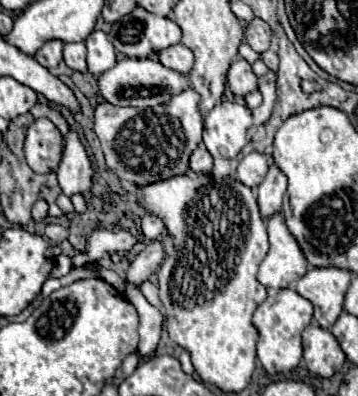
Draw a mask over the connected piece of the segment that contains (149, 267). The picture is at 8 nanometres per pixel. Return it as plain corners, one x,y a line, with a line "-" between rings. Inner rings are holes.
152,241
150,245
146,245
144,251
136,255
136,259
130,261
130,267
126,269
128,283
140,285
160,267
162,261
164,261
164,245
162,241

